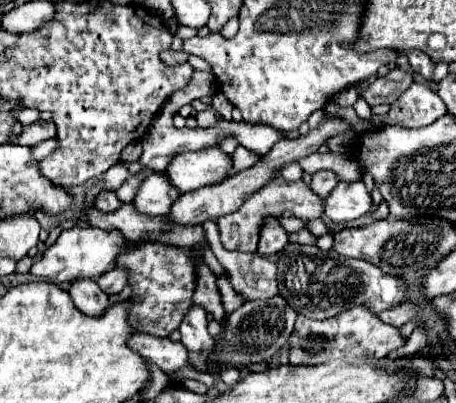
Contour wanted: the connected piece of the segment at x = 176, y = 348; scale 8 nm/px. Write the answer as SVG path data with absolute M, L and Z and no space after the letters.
M136 333L130 339L130 345L136 353L142 353L150 363L160 367L164 373L178 371L182 367L192 367L188 357L188 349L180 341L172 341L168 337L154 337L148 333Z

